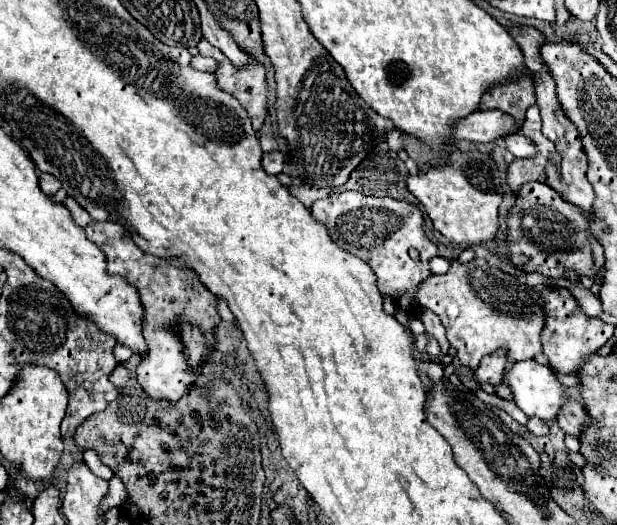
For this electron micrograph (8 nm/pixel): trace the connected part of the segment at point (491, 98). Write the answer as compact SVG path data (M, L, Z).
M524 74L524 78L518 78L516 82L508 82L504 86L498 86L490 90L490 94L484 94L480 102L480 110L498 108L506 114L512 114L516 122L524 122L526 108L536 102L534 90L532 90L532 74Z

